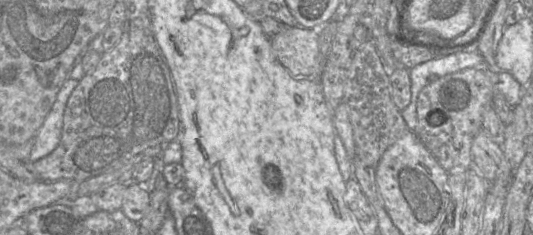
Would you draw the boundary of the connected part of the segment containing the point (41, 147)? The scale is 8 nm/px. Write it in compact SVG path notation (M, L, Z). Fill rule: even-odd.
M70 78L61 87L56 101L34 137L34 145L28 158L30 162L44 158L58 146L66 104L78 83L78 80Z

